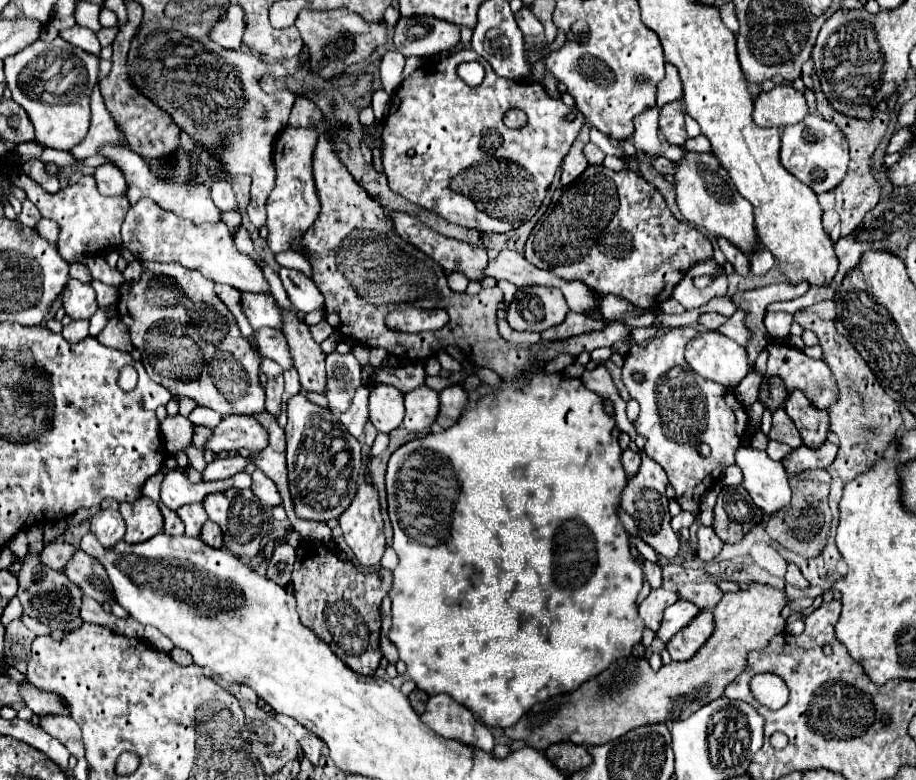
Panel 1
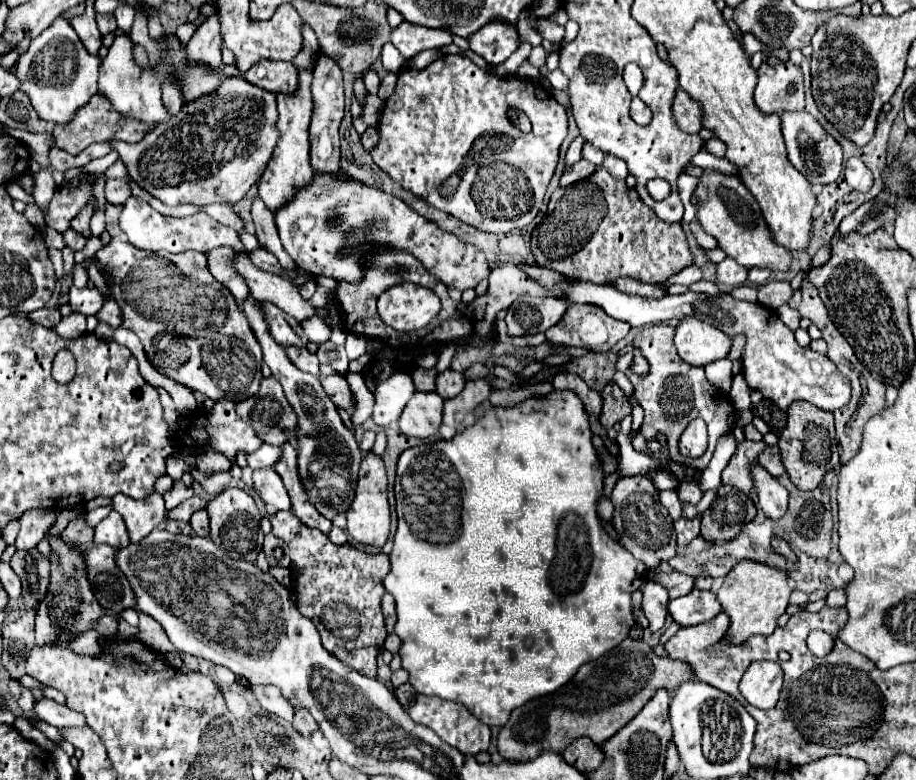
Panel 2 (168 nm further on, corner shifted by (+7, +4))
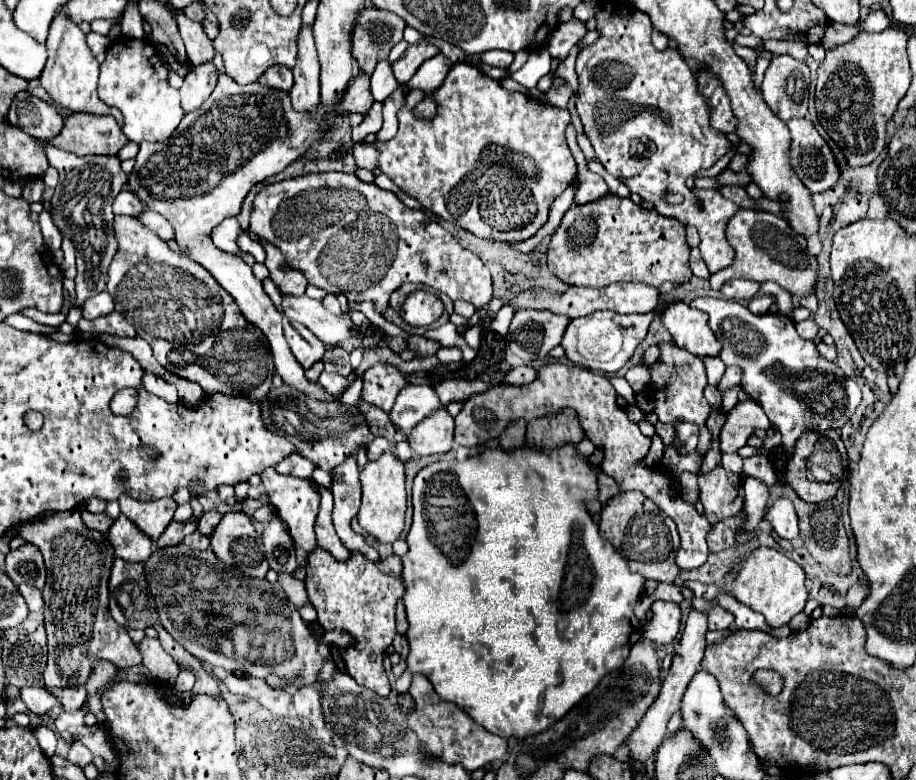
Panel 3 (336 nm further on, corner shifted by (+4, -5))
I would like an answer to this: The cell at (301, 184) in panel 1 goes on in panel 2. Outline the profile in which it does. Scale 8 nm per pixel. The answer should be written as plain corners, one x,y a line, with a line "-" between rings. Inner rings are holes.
301,67
299,71
299,89
291,95
287,93
279,93
277,95
277,103
279,103
279,145
275,147
273,159
269,161
269,165
263,171
263,177
259,179
259,197
263,199
263,203
275,211
279,209
279,205
283,205
285,201
289,201
289,197
293,197
297,187
303,187
309,183
309,179
313,177
313,169
309,163
309,121
311,121
311,113
313,113
313,101
311,101
311,79
313,79
313,69
311,67

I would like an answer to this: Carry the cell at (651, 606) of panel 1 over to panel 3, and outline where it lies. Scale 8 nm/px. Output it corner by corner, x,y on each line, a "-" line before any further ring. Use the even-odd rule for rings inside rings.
652,602
652,620
644,624
644,638
654,644
672,644
680,628
680,608
674,602

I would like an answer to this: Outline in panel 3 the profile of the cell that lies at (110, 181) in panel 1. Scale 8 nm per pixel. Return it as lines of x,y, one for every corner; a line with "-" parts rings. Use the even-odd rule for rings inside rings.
122,190
116,198
114,198
114,214
126,214
126,216
136,216
142,212
144,204
138,200
138,196
130,190

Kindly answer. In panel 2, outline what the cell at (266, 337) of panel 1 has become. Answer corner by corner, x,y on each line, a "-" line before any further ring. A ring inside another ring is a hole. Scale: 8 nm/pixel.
289,347
287,349
287,355
291,357
291,361
305,373
311,373
315,377
321,375
321,369
319,369
319,361
317,361
317,355
311,355
305,347

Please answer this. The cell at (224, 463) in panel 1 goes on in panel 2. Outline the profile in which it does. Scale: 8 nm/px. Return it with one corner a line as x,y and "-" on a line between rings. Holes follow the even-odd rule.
261,445
255,453
247,457
251,469
263,469
263,467
275,467
277,461
283,457
283,449
275,445

